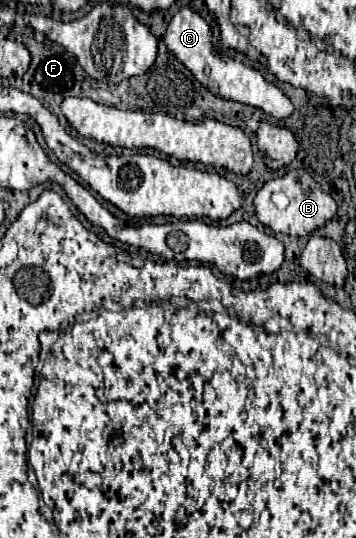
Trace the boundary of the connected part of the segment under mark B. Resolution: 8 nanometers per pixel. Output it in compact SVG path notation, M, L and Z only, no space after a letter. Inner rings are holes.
M304 169L288 171L284 177L268 181L258 191L258 195L254 199L254 209L256 209L258 221L264 227L268 227L272 233L284 233L284 235L296 235L296 237L304 237L320 227L324 227L338 211L336 201L330 195L326 195L322 191L322 187ZM276 193L282 193L288 199L288 205L282 205L282 207L276 205L272 199Z

